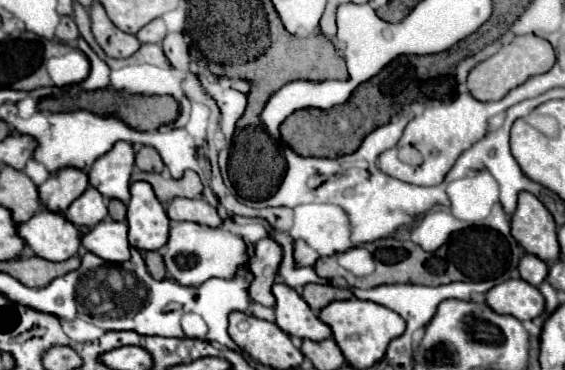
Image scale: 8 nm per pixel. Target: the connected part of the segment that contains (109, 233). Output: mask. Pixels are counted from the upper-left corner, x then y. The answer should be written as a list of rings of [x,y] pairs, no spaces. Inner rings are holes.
[[[104,219],[82,237],[82,245],[104,261],[122,263],[130,259],[128,225],[114,219]]]

